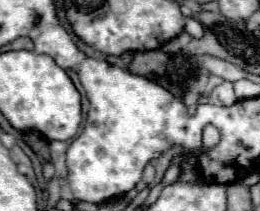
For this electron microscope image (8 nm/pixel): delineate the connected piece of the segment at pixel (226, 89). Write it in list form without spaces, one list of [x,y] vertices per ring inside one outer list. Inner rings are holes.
[[[223,82],[221,86],[217,86],[211,96],[209,96],[211,104],[221,104],[221,106],[231,106],[237,102],[237,96],[233,92],[233,84],[231,82]]]

